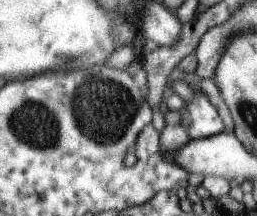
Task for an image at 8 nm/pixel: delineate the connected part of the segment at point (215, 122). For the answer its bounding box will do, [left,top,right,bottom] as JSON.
[181,87,224,139]

